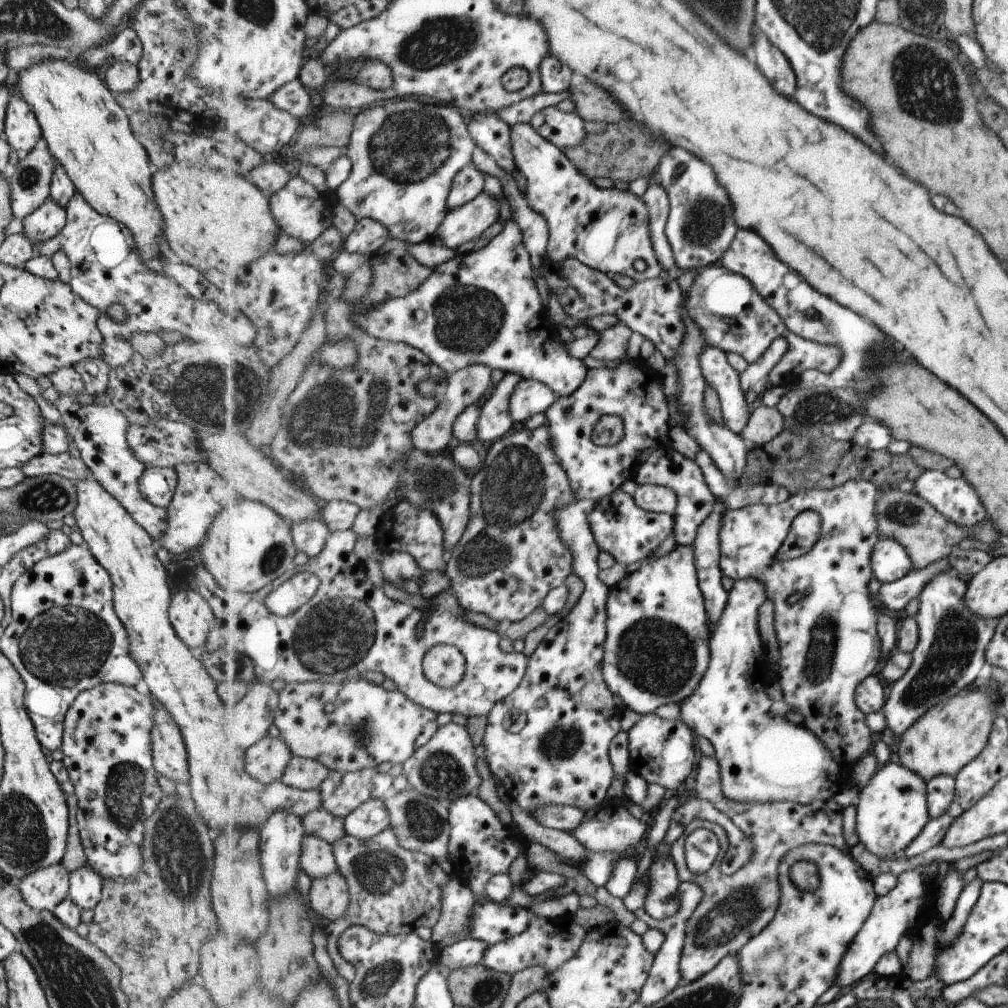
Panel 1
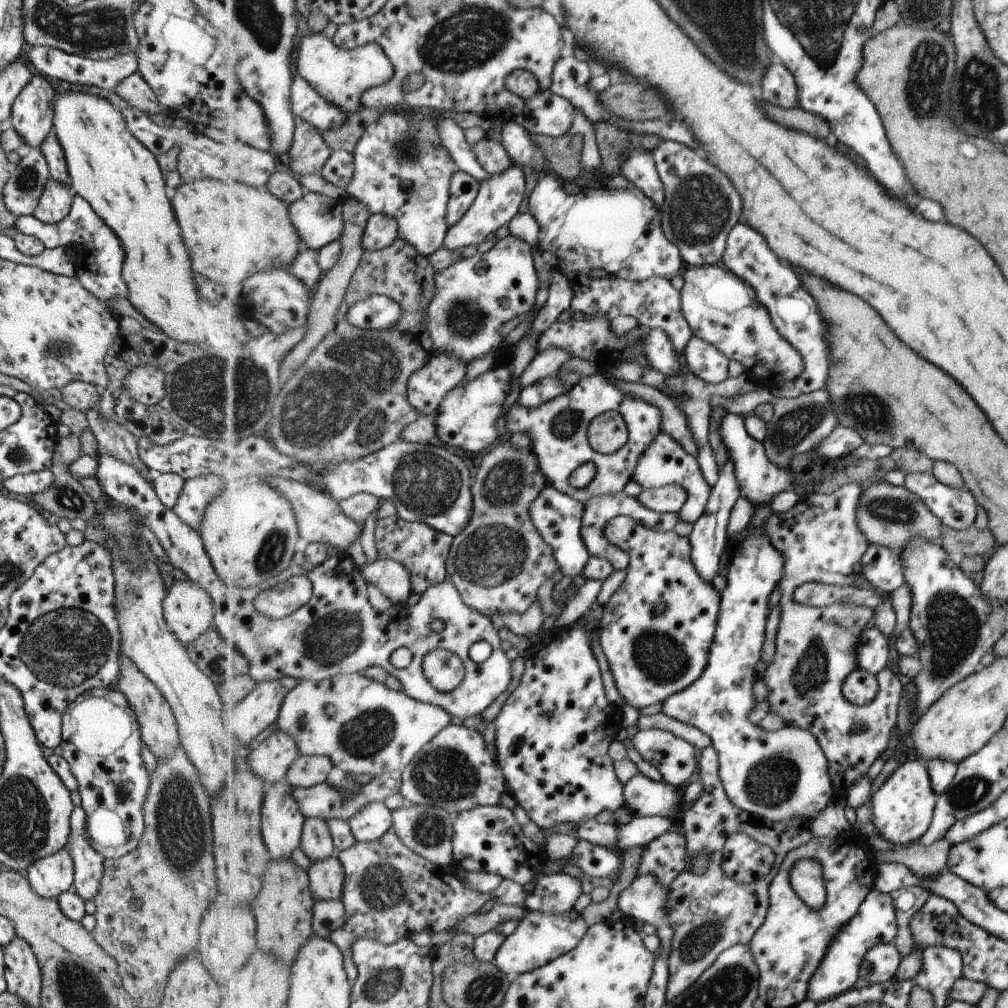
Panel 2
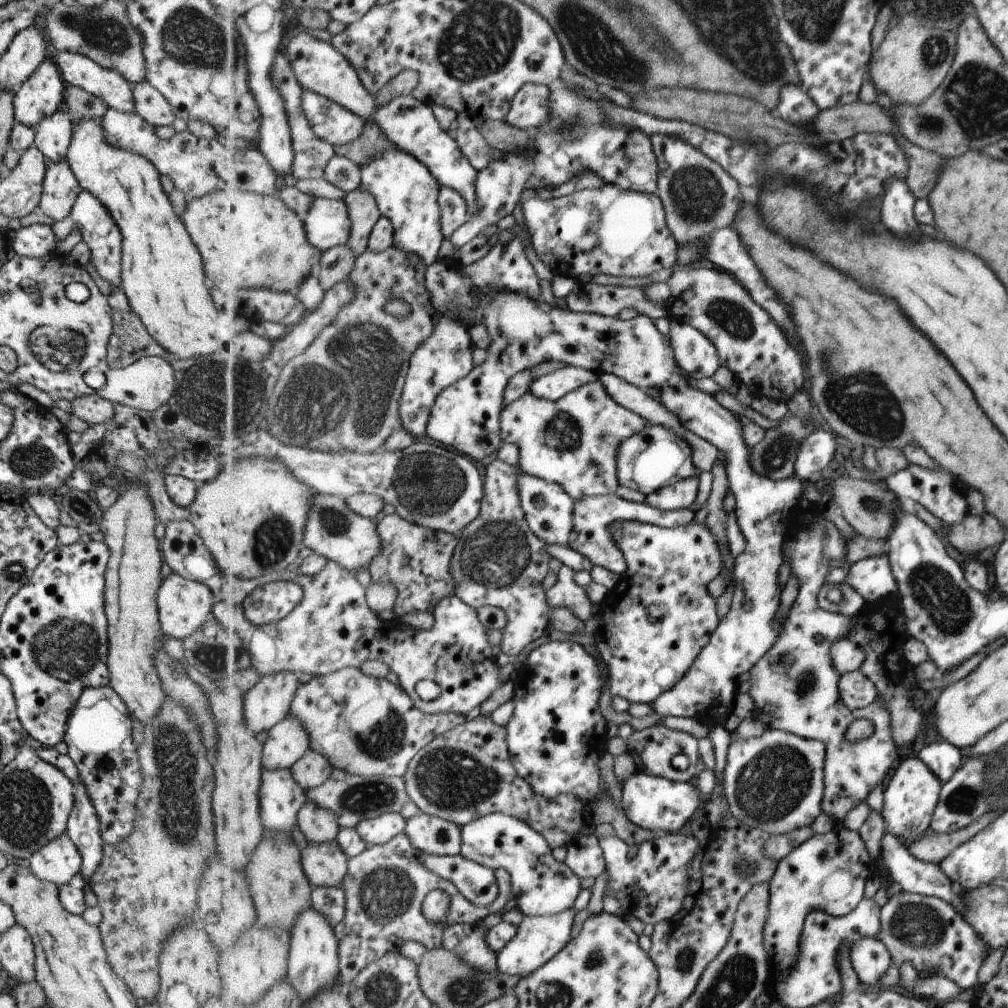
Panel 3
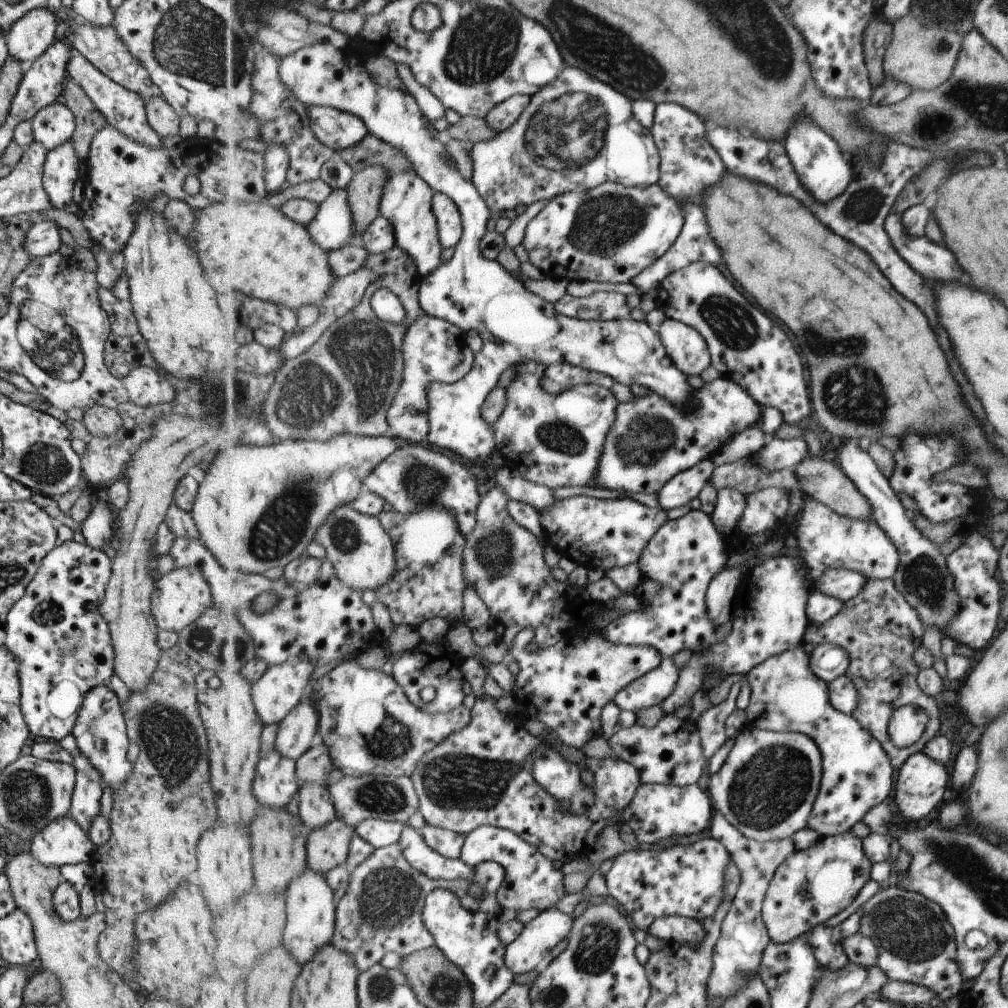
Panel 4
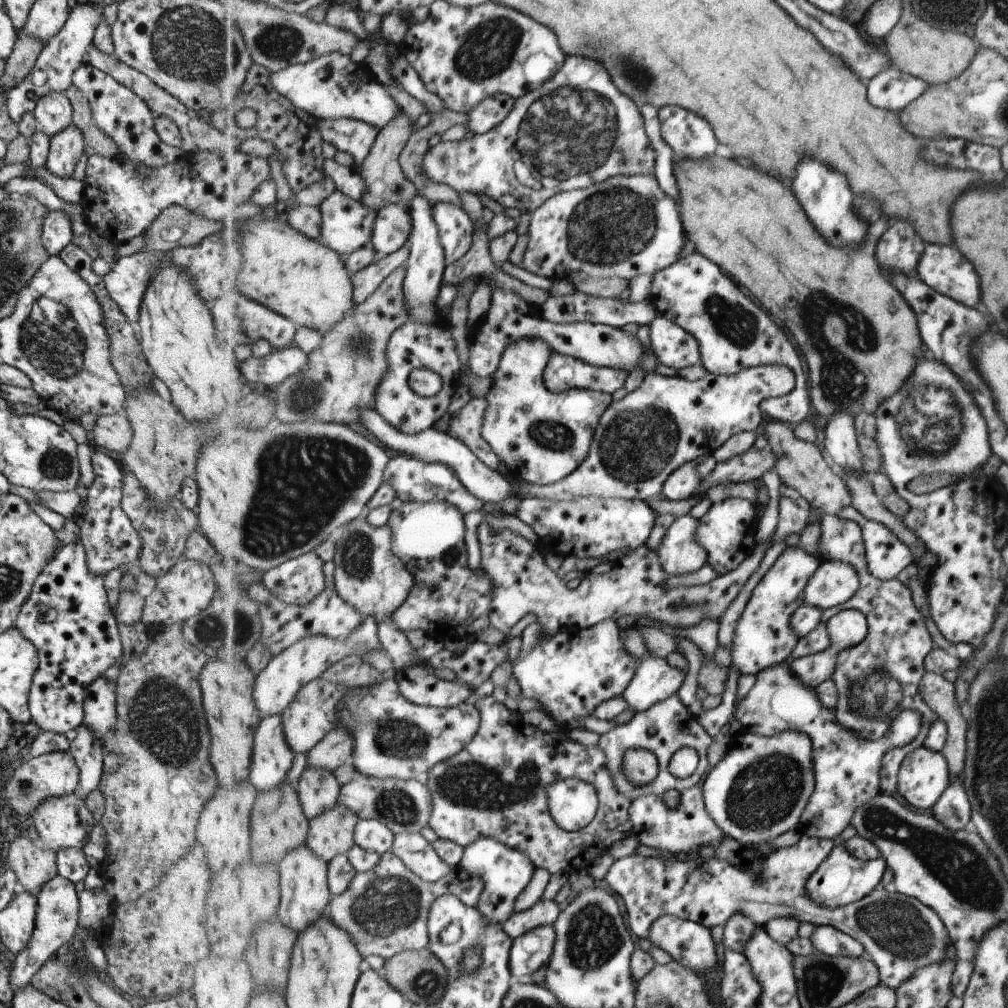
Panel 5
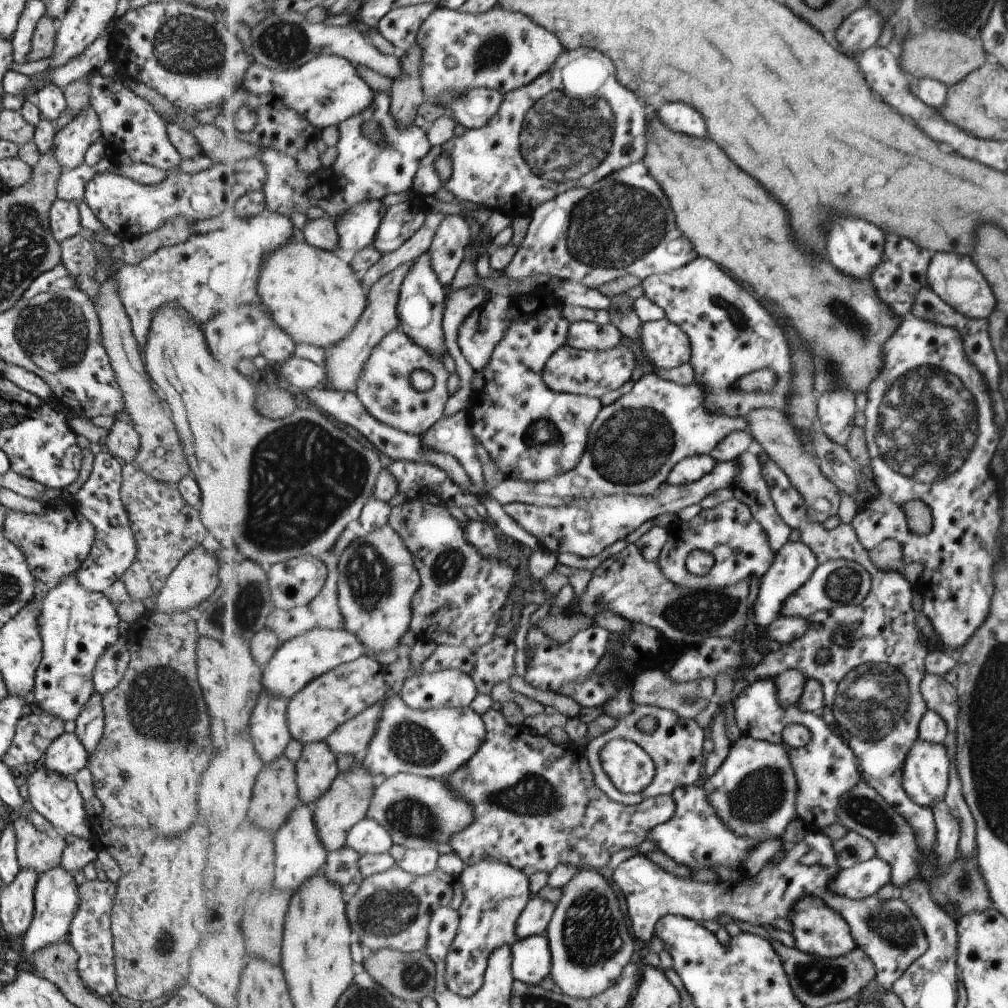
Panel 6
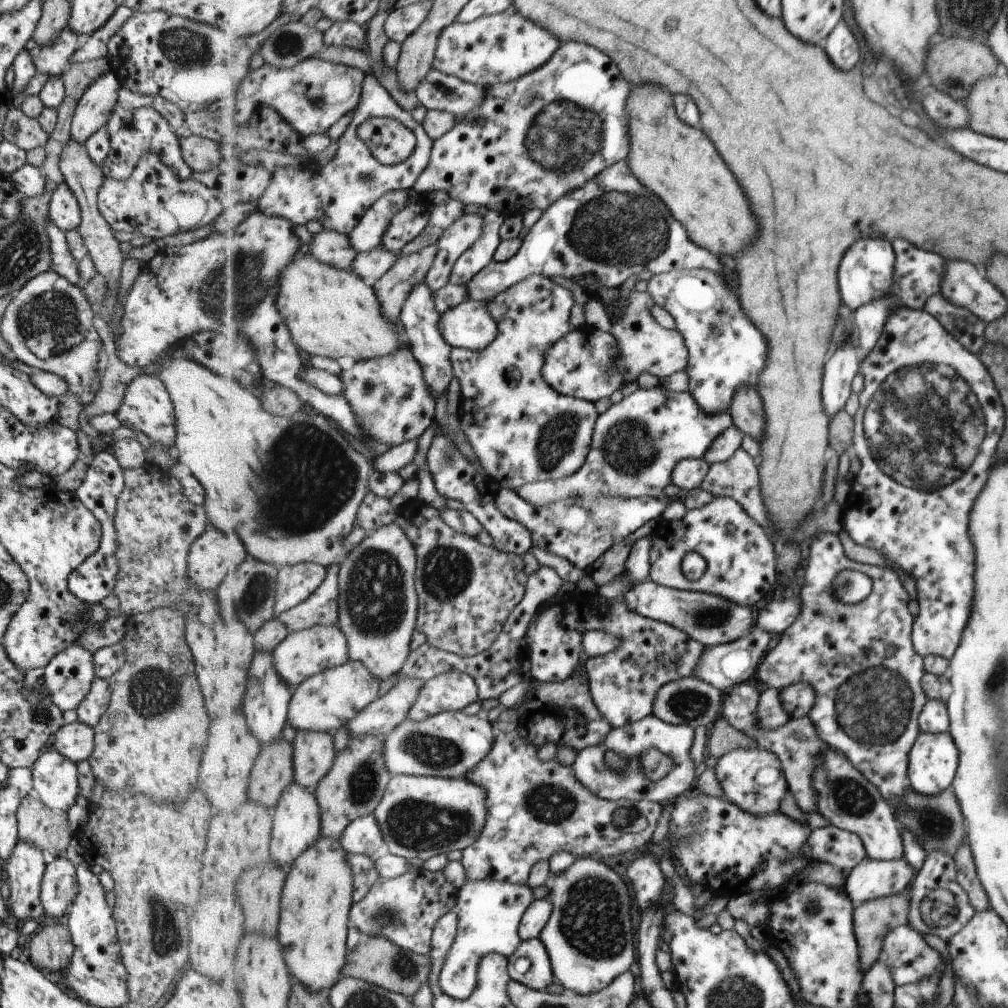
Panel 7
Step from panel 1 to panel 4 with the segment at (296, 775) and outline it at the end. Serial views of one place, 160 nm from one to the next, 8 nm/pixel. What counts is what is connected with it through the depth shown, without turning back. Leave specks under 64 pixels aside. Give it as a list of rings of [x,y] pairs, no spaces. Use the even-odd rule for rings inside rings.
[[[320,739],[299,760],[296,760],[297,776],[301,783],[326,783],[335,768],[327,743]]]

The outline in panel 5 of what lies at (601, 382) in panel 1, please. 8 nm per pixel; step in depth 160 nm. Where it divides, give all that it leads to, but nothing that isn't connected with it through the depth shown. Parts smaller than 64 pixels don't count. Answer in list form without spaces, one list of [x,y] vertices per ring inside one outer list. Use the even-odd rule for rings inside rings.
[[[521,337],[503,351],[482,426],[482,438],[507,464],[512,477],[536,485],[555,484],[585,462],[601,417],[614,401],[614,395],[591,389],[550,391],[544,372],[552,353],[545,340],[531,337]]]

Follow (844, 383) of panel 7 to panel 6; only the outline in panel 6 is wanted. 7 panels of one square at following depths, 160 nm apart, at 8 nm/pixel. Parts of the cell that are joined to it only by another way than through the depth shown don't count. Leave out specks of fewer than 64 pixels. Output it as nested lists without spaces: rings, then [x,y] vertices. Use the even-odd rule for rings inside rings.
[[[848,388],[820,394],[818,399],[819,429],[835,442],[845,445],[856,424],[855,393]]]

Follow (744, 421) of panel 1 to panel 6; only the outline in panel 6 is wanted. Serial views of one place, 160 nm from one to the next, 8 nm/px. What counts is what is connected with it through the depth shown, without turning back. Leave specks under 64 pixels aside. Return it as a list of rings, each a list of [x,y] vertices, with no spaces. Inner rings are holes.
[[[667,318],[644,322],[639,338],[641,349],[655,368],[674,369],[692,359],[689,335]]]

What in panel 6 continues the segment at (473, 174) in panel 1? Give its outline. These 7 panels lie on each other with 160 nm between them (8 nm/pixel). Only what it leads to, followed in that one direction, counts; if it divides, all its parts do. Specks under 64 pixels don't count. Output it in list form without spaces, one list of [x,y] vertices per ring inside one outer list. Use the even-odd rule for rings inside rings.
[[[447,215],[439,225],[430,252],[433,268],[444,286],[451,287],[472,242],[472,224],[465,216]]]

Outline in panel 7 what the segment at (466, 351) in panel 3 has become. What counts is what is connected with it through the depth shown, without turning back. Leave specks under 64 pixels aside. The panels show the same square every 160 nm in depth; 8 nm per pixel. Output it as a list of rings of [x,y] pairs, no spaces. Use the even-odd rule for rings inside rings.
[[[410,348],[391,352],[388,356],[377,356],[370,360],[357,361],[350,370],[345,370],[341,380],[345,385],[344,394],[353,406],[353,412],[359,418],[359,424],[365,432],[369,432],[373,438],[387,442],[387,444],[401,445],[405,442],[421,438],[435,420],[435,397],[428,382],[425,381],[424,369],[414,356]]]

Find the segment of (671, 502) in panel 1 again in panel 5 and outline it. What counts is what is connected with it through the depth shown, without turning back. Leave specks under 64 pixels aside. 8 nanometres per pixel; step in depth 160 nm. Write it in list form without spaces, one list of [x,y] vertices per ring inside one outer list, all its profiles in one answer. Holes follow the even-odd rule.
[[[713,453],[685,463],[679,467],[664,484],[663,497],[669,500],[685,500],[700,492],[703,479],[715,470],[718,460]]]

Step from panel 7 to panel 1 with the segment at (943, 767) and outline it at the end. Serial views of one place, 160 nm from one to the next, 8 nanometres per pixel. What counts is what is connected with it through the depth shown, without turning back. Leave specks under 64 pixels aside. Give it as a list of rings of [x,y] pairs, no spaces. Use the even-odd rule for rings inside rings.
[[[887,762],[880,767],[871,782],[859,792],[856,810],[855,831],[859,842],[872,854],[889,859],[897,850],[904,850],[920,834],[930,817],[928,808],[925,808],[923,779],[901,763]]]

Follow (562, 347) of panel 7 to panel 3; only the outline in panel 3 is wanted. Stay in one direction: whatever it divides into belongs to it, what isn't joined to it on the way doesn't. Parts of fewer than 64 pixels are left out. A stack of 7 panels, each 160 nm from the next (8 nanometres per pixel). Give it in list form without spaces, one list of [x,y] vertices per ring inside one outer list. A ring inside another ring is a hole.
[[[565,365],[555,372],[537,377],[531,391],[535,396],[558,401],[581,386],[600,380],[600,374],[583,367]]]

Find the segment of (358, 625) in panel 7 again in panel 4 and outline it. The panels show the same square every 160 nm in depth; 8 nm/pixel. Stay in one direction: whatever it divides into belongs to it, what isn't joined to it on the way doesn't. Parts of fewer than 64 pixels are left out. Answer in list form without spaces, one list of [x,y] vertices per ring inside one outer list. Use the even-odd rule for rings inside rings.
[[[345,505],[333,511],[327,522],[316,534],[315,541],[325,548],[325,559],[329,559],[335,565],[341,582],[356,589],[361,594],[365,591],[377,592],[378,588],[387,585],[398,571],[396,547],[392,541],[392,536],[389,536],[387,529],[380,521],[380,517],[357,512],[357,509],[354,509],[352,506]]]

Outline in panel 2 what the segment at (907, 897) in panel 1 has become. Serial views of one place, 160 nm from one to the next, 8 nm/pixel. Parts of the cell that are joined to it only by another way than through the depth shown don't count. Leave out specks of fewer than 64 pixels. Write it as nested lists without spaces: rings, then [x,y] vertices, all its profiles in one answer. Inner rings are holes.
[[[873,888],[868,894],[868,898],[860,906],[855,918],[849,922],[847,927],[840,930],[836,939],[832,940],[832,946],[828,948],[828,954],[825,955],[820,967],[812,976],[807,999],[818,1004],[851,990],[859,980],[860,968],[863,966],[864,958],[869,950],[877,945],[893,942],[897,932],[896,928],[895,911],[889,893]]]

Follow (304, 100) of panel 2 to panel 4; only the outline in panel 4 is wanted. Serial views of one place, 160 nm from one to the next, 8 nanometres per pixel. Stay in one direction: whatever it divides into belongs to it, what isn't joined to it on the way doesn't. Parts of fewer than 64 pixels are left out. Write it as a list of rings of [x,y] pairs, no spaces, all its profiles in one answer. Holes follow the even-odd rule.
[[[309,107],[309,116],[317,138],[336,152],[359,148],[370,134],[362,118],[333,107]]]

